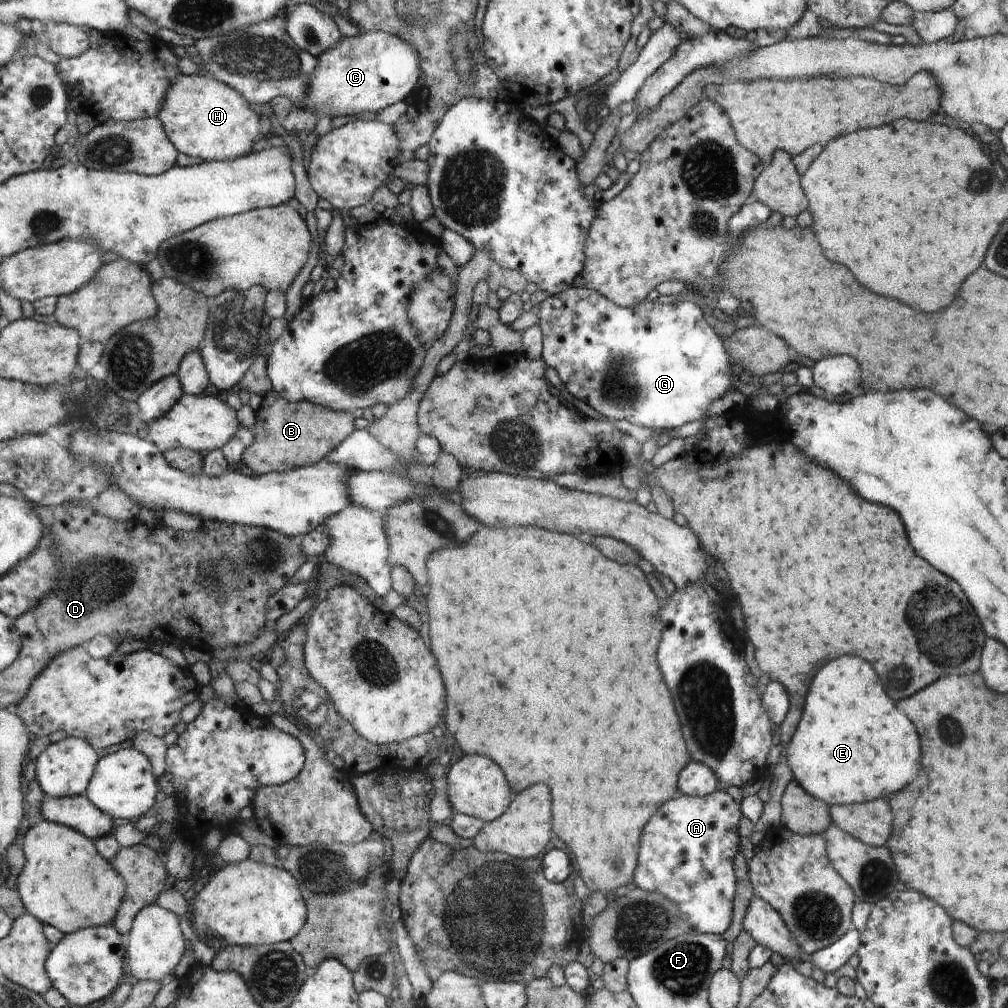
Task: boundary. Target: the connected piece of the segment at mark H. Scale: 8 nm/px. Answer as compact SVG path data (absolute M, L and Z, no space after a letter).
M204 72L182 74L172 84L159 117L180 152L206 161L224 161L250 154L258 138L260 120L243 93Z

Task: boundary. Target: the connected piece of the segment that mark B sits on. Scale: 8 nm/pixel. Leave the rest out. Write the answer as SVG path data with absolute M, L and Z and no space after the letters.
M274 389L262 397L262 404L255 412L254 442L242 454L242 464L246 464L250 470L259 475L266 473L290 471L303 466L312 466L322 459L326 459L344 439L350 438L354 430L354 418L352 413L340 412L330 408L324 408L308 401L292 403L280 396Z

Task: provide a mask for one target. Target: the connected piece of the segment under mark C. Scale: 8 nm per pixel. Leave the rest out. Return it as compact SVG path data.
M361 30L358 36L341 37L338 46L322 52L318 56L319 64L311 78L311 86L299 110L312 113L320 120L322 116L333 116L336 123L354 118L360 112L380 112L412 92L420 78L422 60L418 60L419 51L403 37L382 30L378 32Z

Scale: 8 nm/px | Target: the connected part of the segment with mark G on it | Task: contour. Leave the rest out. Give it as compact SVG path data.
M567 288L560 295L548 296L544 299L540 306L535 309L539 319L539 325L542 330L542 360L548 367L556 370L559 378L564 384L567 392L572 394L574 398L586 402L602 416L612 418L612 420L628 420L636 426L644 426L644 428L652 428L654 431L669 431L680 428L686 422L694 422L700 420L706 412L706 408L710 406L710 402L714 402L716 398L722 398L724 392L728 388L732 388L732 366L730 366L730 356L726 352L726 348L722 346L722 340L716 336L716 332L706 324L700 308L691 301L676 303L657 303L655 301L643 301L636 307L621 307L615 301L608 300L603 294L596 292L595 289L583 288Z

